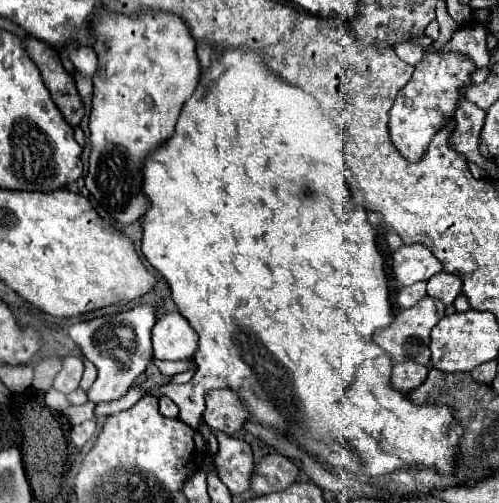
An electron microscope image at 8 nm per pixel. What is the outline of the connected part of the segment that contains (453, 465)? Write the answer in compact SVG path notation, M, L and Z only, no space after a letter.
M227 50L211 62L209 72L201 76L197 90L181 110L181 116L175 126L175 136L169 138L159 150L149 154L143 166L143 178L145 178L143 190L151 200L151 208L145 214L145 220L141 222L143 226L141 252L145 254L149 264L167 280L169 288L173 288L173 302L199 334L199 348L193 356L197 362L197 372L191 378L191 382L183 386L165 384L149 392L141 392L139 388L129 388L127 396L113 400L111 404L97 404L93 419L72 427L69 435L72 444L83 447L93 436L100 416L108 416L119 410L131 408L145 394L169 396L179 406L179 420L183 420L191 428L197 428L205 410L207 390L229 388L237 392L239 400L243 402L243 406L247 408L249 416L255 422L275 428L277 432L289 436L307 454L311 456L315 454L321 464L335 468L333 472L339 470L369 480L403 468L431 468L439 476L457 480L459 466L463 466L465 458L461 456L463 426L455 420L453 408L439 404L415 404L405 392L391 388L391 368L393 368L391 358L387 352L383 352L383 348L379 348L373 342L373 332L387 328L387 324L391 324L393 320L387 276L383 270L383 258L375 244L375 230L367 220L365 208L351 200L347 182L341 176L343 166L345 166L343 140L327 140L327 120L323 118L319 104L307 92L283 82L255 54L247 54L241 50Z

